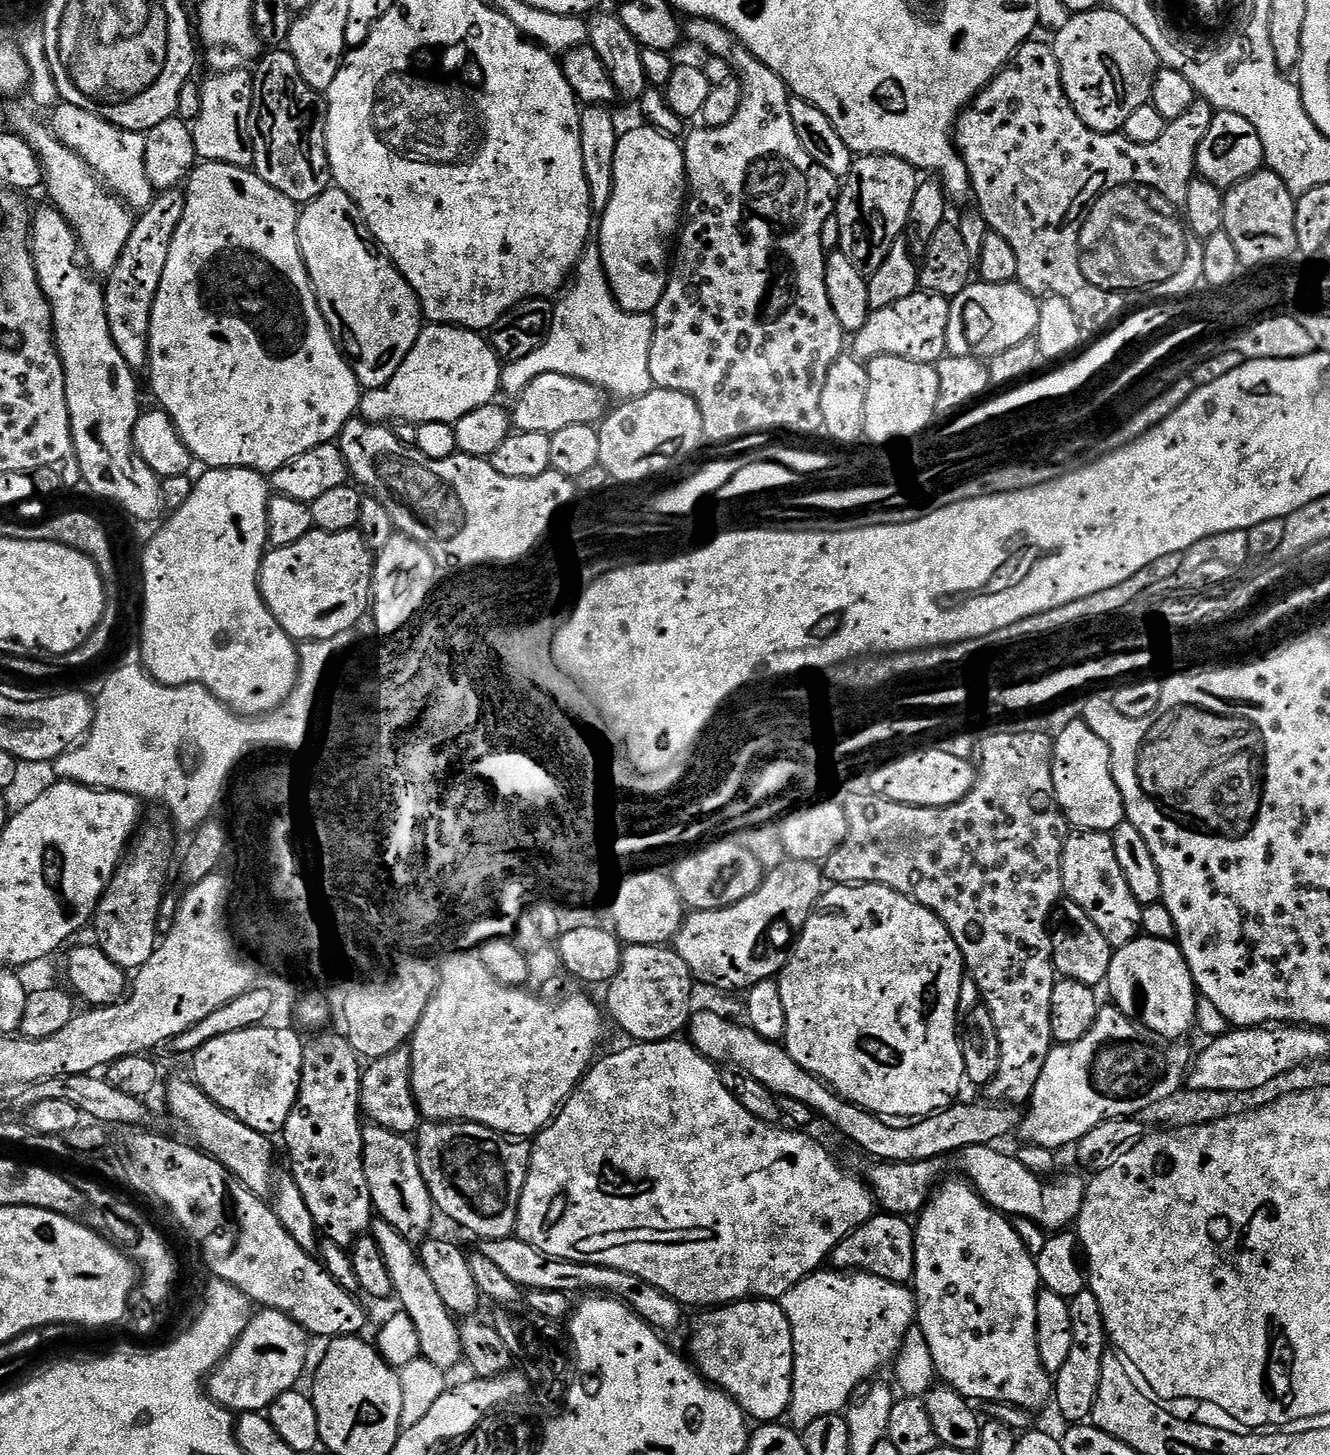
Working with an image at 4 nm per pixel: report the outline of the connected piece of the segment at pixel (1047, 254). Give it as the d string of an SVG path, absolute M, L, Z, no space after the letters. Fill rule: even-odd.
M1030 38L1026 40L1020 49L1013 54L1011 60L1004 65L1004 69L997 72L991 82L976 95L975 100L960 113L954 129L954 143L960 153L960 159L964 161L964 165L968 168L966 180L967 183L972 183L972 192L976 195L975 207L980 212L982 218L985 219L989 229L999 234L1002 238L1006 238L1006 242L1010 242L1010 247L1014 250L1014 258L1018 258L1016 280L1027 292L1032 293L1032 295L1037 298L1043 298L1051 294L1066 298L1066 302L1074 302L1074 300L1078 300L1078 298L1088 298L1088 296L1092 296L1092 294L1090 294L1090 286L1088 286L1088 270L1090 270L1089 226L1082 226L1082 224L1088 224L1090 220L1102 218L1104 203L1112 202L1112 200L1122 200L1122 190L1120 190L1120 188L1126 187L1127 184L1133 184L1136 188L1149 188L1145 192L1134 193L1131 201L1133 205L1142 205L1142 212L1135 214L1136 230L1138 230L1140 234L1146 236L1146 232L1148 232L1148 228L1150 228L1148 222L1154 222L1154 216L1152 216L1152 199L1154 198L1160 202L1160 205L1174 210L1174 218L1180 220L1176 223L1176 226L1186 226L1184 221L1186 190L1194 178L1198 146L1202 146L1202 138L1206 138L1206 130L1210 130L1210 122L1214 115L1214 109L1207 100L1203 98L1196 99L1190 106L1190 110L1186 110L1186 114L1182 114L1182 118L1168 121L1162 138L1158 138L1158 142L1154 142L1153 144L1130 142L1122 134L1096 132L1090 126L1086 126L1086 122L1082 122L1082 118L1078 118L1078 114L1074 110L1074 106L1062 86L1062 74L1058 66L1055 47L1053 47L1051 43L1046 44L1036 39L1037 38Z

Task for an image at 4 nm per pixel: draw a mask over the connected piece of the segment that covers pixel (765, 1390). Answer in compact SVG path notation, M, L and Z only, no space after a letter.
M749 1298L713 1307L697 1316L692 1328L695 1370L709 1384L722 1389L749 1421L779 1421L790 1406L794 1374L794 1338L780 1303Z

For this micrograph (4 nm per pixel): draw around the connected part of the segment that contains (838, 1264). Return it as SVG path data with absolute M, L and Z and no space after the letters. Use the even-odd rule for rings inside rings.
M876 1214L856 1228L838 1246L834 1246L830 1257L833 1269L841 1272L869 1272L888 1280L892 1284L907 1285L916 1270L916 1233L913 1225L905 1217L891 1214Z

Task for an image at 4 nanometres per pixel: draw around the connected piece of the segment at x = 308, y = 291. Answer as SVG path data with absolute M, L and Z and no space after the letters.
M222 162L197 163L196 167L188 173L184 197L186 198L186 210L182 213L182 222L178 222L178 230L174 230L174 242L170 242L170 255L166 257L166 270L162 270L162 282L158 286L158 294L154 298L154 306L152 307L150 330L148 331L150 342L148 343L146 375L148 375L149 382L152 383L152 392L156 395L157 402L155 403L161 409L164 409L172 419L173 426L176 428L178 435L180 435L182 442L187 446L193 461L200 463L201 460L205 464L203 467L208 470L214 468L249 468L261 474L271 474L277 472L282 466L286 466L286 462L298 458L298 454L306 454L306 450L314 450L314 446L333 443L339 437L340 431L357 415L362 389L358 378L352 372L352 367L344 359L343 352L341 352L336 340L330 334L330 330L326 326L326 318L322 318L322 310L316 301L316 295L312 289L312 283L302 258L302 250L298 246L298 218L300 213L297 204L290 198L286 198L286 194L282 194L282 190L274 190L274 186L270 186L270 182L262 182L260 175L252 168L239 168Z

